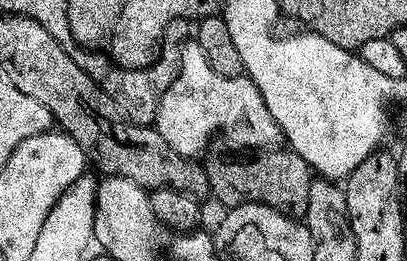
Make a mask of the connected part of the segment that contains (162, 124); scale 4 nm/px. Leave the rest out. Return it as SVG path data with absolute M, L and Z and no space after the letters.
M189 42L181 49L181 65L177 77L167 86L157 107L155 127L157 133L179 154L197 158L208 149L214 139L213 132L225 128L228 124L245 124L249 132L257 135L258 145L273 146L278 143L279 129L271 118L263 102L263 94L254 86L248 76L223 78L215 74L196 42Z

